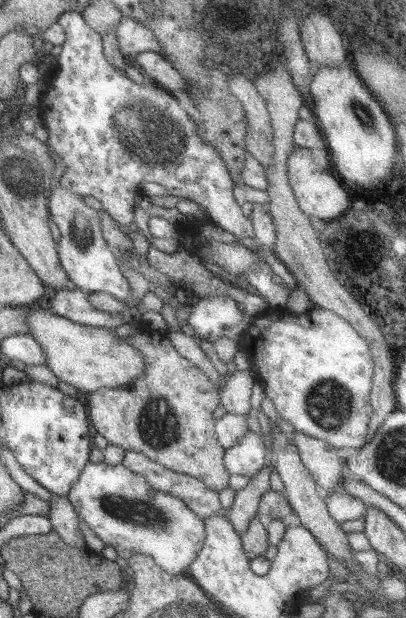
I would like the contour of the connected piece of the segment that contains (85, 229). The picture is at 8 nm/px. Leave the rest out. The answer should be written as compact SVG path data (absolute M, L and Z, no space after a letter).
M55 182L54 188L50 190L48 210L53 222L61 231L58 255L73 287L82 291L106 292L120 301L129 300L133 292L129 287L129 281L119 269L115 248L109 246L102 236L99 212L84 202L84 196L79 196L77 192L71 192L69 188L61 186L61 182Z

